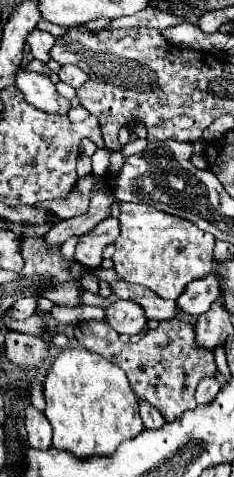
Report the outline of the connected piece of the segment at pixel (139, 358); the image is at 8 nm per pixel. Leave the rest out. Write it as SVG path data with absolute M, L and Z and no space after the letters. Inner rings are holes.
M184 320L160 322L156 330L148 330L146 336L130 342L122 342L118 332L114 332L106 322L78 322L74 326L74 338L82 348L94 350L108 362L122 368L134 394L158 408L168 422L174 422L178 416L182 416L182 412L196 408L194 390L198 382L204 376L216 374L214 352L196 342L194 326Z

